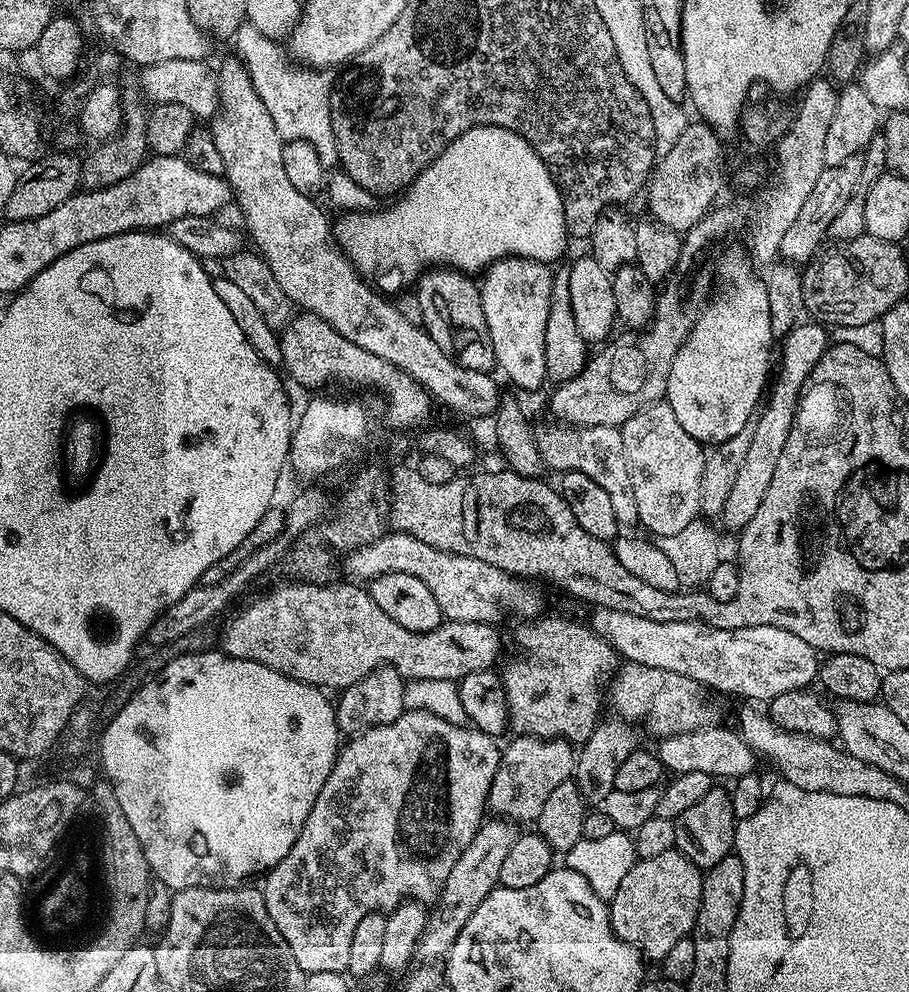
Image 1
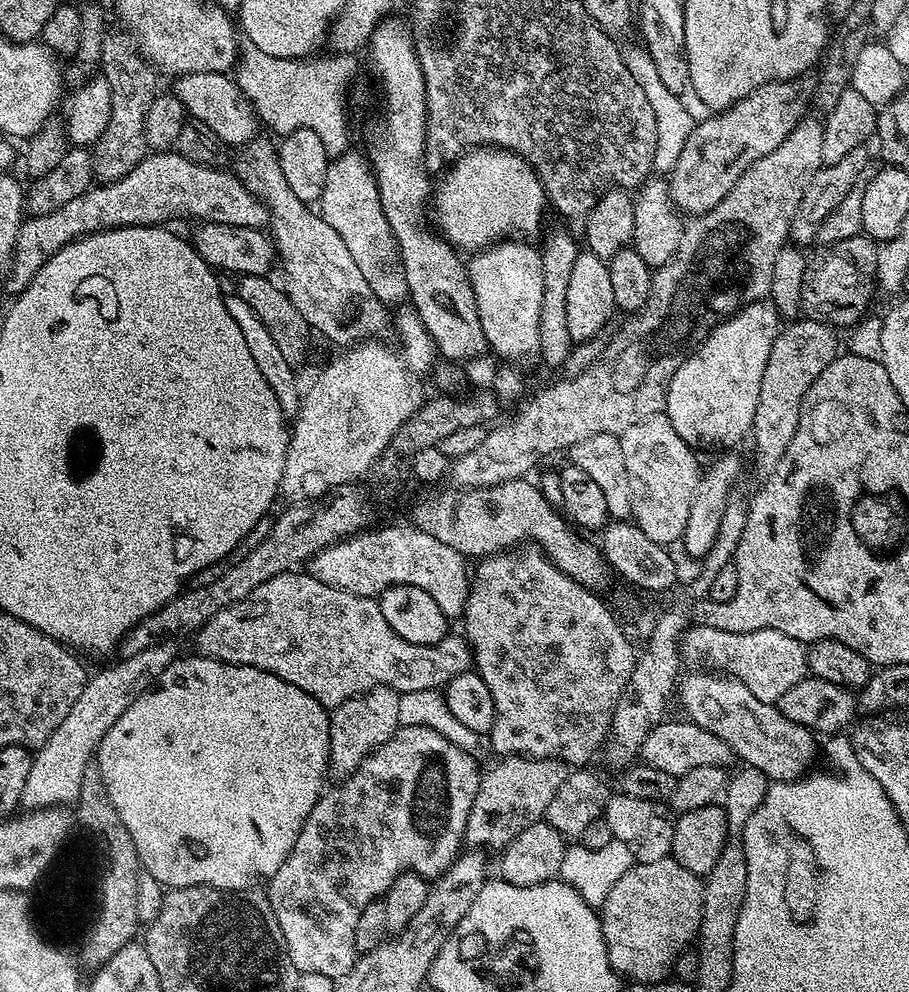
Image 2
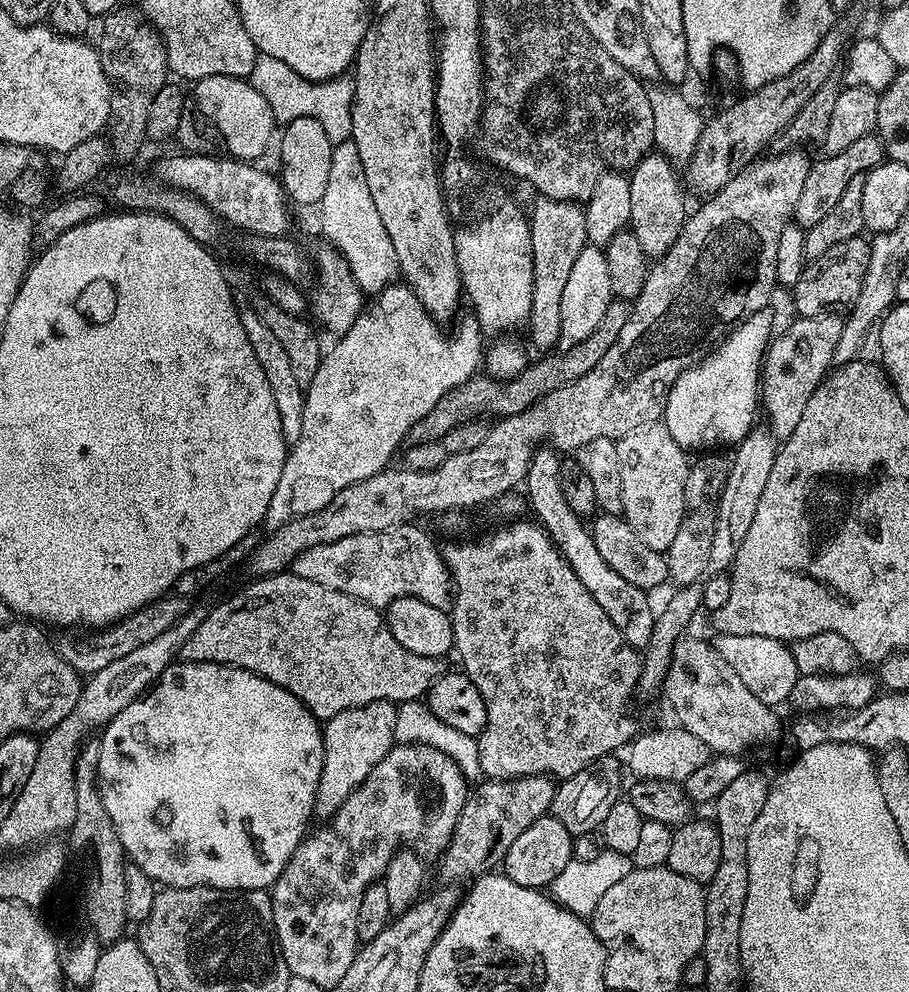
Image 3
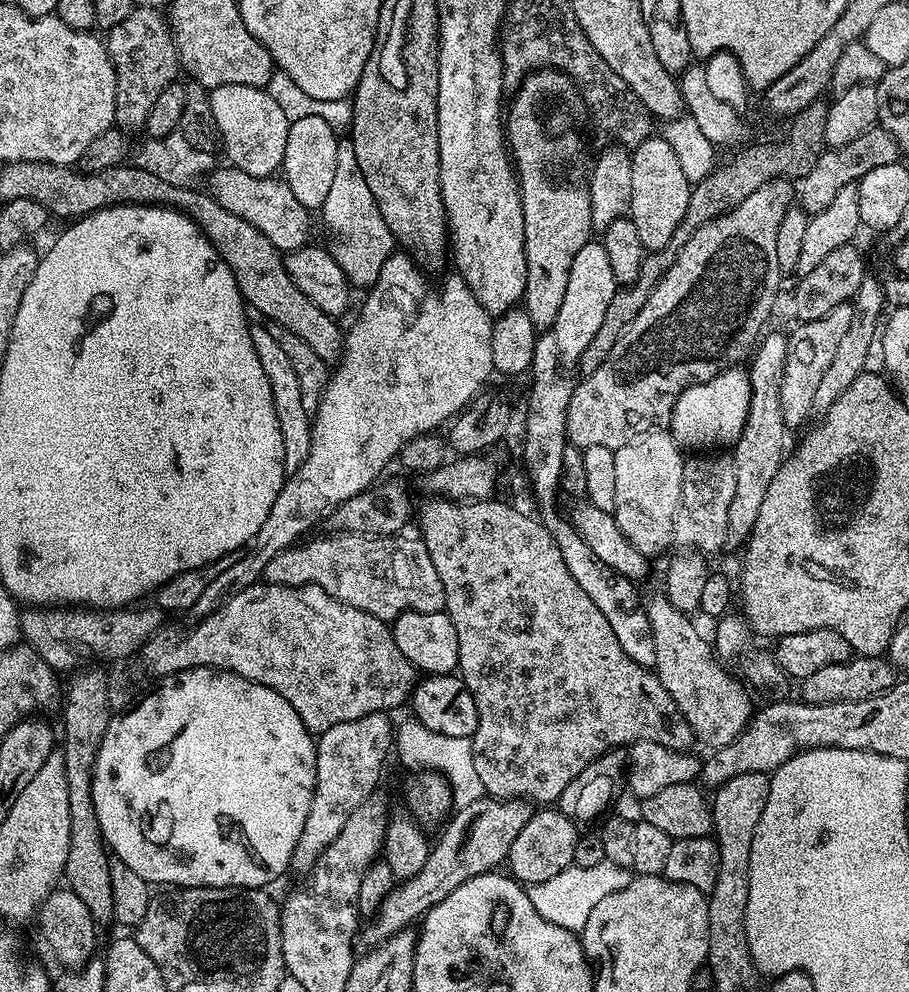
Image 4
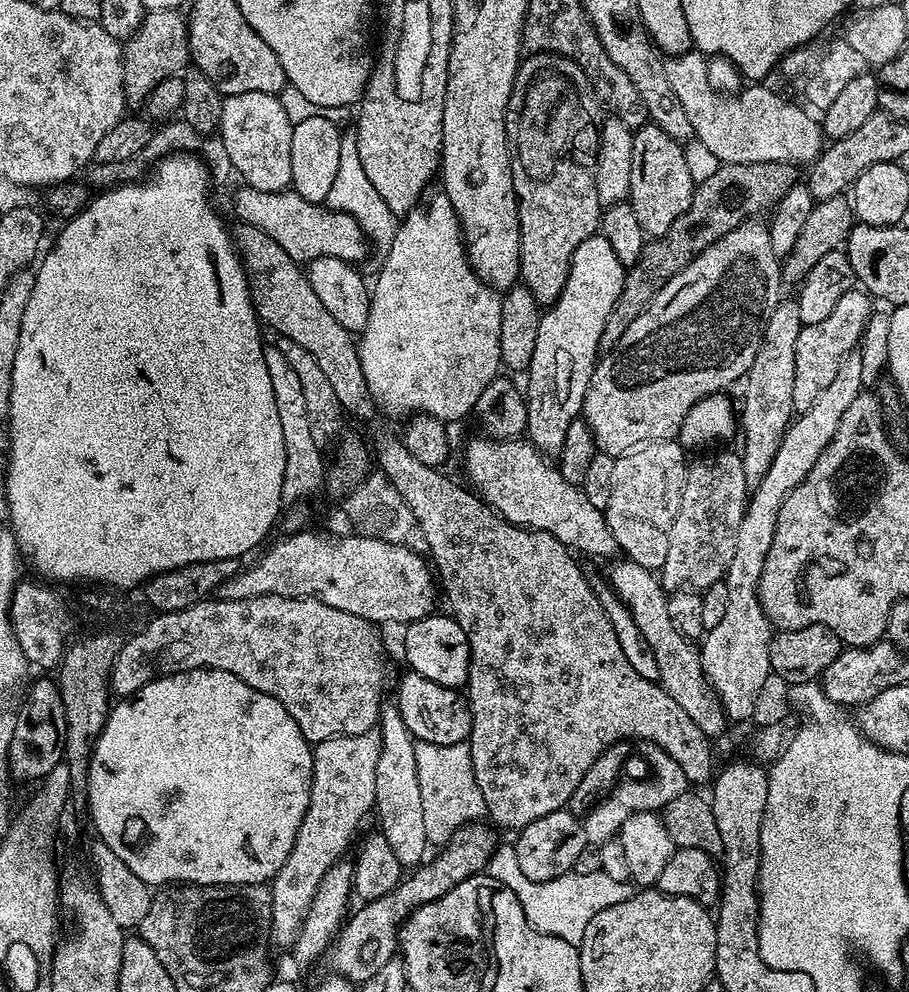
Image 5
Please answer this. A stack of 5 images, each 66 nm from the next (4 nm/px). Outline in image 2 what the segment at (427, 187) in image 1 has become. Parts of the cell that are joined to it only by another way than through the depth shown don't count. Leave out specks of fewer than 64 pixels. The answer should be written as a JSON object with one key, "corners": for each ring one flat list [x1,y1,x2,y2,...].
{"corners":[[481,146,465,151,452,161,439,180,430,201,431,219,436,219,435,227,453,248,465,253,468,251,468,254,509,238,532,238,528,236,538,235,544,224,544,211,549,211,550,208,548,195,544,193,536,169,529,166,518,153,510,152,506,148]]}

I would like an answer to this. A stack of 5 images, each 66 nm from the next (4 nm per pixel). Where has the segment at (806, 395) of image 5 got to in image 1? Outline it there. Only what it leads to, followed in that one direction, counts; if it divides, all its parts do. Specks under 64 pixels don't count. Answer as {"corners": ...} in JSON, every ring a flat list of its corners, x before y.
{"corners":[[801,322,783,337,781,344,784,345,781,348,779,345,778,348,778,367,775,369,770,391,763,401,762,411,751,425,752,437,748,440,748,449,745,450,744,457,739,457,734,487,724,500,722,521,724,520,726,527,736,528,735,530,742,530,748,525,750,518,754,518,754,513,758,511,758,506,762,506,766,490,770,490,770,478,774,478,774,470,778,467,782,450,786,447,786,438,790,438,804,383,810,378,818,358,822,358,822,354,830,346,830,332,819,322]]}

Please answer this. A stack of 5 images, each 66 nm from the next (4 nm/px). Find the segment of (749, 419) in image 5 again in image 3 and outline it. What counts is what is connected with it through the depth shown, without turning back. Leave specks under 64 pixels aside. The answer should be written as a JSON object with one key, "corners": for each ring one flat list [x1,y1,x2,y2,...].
{"corners":[[753,426,742,438,742,442,735,445,732,456,732,465,728,468,728,478,724,482,724,489,720,492,720,498,716,502,716,512,712,522,712,541,710,542,710,557,706,562,704,576,709,577,714,574,728,572,739,561,742,541,746,539,746,530,750,530,754,519,754,513,758,511,758,498,762,498,762,490,766,490,766,481,770,478,770,469,774,467,774,458,778,451,778,441,767,427]]}

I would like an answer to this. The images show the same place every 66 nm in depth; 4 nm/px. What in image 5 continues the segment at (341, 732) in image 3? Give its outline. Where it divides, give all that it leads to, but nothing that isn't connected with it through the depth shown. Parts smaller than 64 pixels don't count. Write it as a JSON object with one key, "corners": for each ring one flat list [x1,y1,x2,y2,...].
{"corners":[[376,730,366,732,361,736,335,736,334,738,324,740,322,741,322,743,315,745,312,754,312,785,310,786,310,802,308,803,308,809,306,810,306,814,302,818,302,826,298,826,298,834,294,838,294,846,290,850,290,854,286,854,286,862,282,862,282,866,270,881,270,887,272,890,272,935,270,937,270,940,271,943,275,945,275,947,277,944,278,947,284,948,284,950,291,949,292,943,296,941,296,935,300,933,300,927,302,926,302,922,306,918,310,902,314,900,314,894,318,892,318,886,320,885,322,878,326,874,326,870,328,870,330,866,336,864,341,859,341,857,343,857,340,855,342,855,343,852,347,850,348,843,351,842,352,835,354,835,356,832,356,827,358,827,359,824,363,822,364,815,366,815,367,812,369,815,369,813,371,813,373,809,375,809,376,787,374,786,374,778,376,777,379,753,380,733]]}

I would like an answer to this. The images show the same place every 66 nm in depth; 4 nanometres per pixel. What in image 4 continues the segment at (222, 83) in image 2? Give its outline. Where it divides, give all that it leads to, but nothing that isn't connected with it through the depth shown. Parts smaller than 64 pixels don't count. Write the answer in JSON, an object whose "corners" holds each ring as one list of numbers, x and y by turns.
{"corners":[[245,84,218,86,209,91,210,110,220,131,222,152,228,155,227,163,246,174,275,177,283,166,290,117,264,88]]}

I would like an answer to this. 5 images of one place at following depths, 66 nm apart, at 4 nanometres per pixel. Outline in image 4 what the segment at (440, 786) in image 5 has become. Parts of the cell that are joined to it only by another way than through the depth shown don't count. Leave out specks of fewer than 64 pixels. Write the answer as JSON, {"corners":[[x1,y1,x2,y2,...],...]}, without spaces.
{"corners":[[414,718,407,719,398,724,394,732,394,752,395,755,400,755,401,762,409,764,412,770,438,772,444,776,448,780,449,790,452,791,452,803,457,809,484,798,486,793,474,767,471,739,434,734,434,730,426,730,422,722]]}

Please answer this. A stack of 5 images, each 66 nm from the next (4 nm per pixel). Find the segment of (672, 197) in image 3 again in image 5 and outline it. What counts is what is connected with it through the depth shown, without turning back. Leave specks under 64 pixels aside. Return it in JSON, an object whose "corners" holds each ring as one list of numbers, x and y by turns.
{"corners":[[644,122,639,129,635,129,634,162,630,166,630,190,628,200,634,214,638,217,638,226,642,226,645,237,655,238,666,234,686,210,690,210,690,202,694,185,690,178,690,169,686,166,684,144,670,138,666,130,657,124]]}

